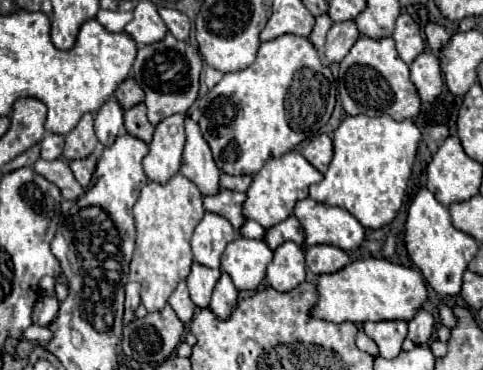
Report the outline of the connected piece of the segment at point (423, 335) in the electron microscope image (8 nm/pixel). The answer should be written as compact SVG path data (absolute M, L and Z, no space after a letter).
M419 308L419 312L409 320L409 338L415 344L427 344L431 340L433 334L433 326L435 326L435 318L431 312L427 312L425 308Z

